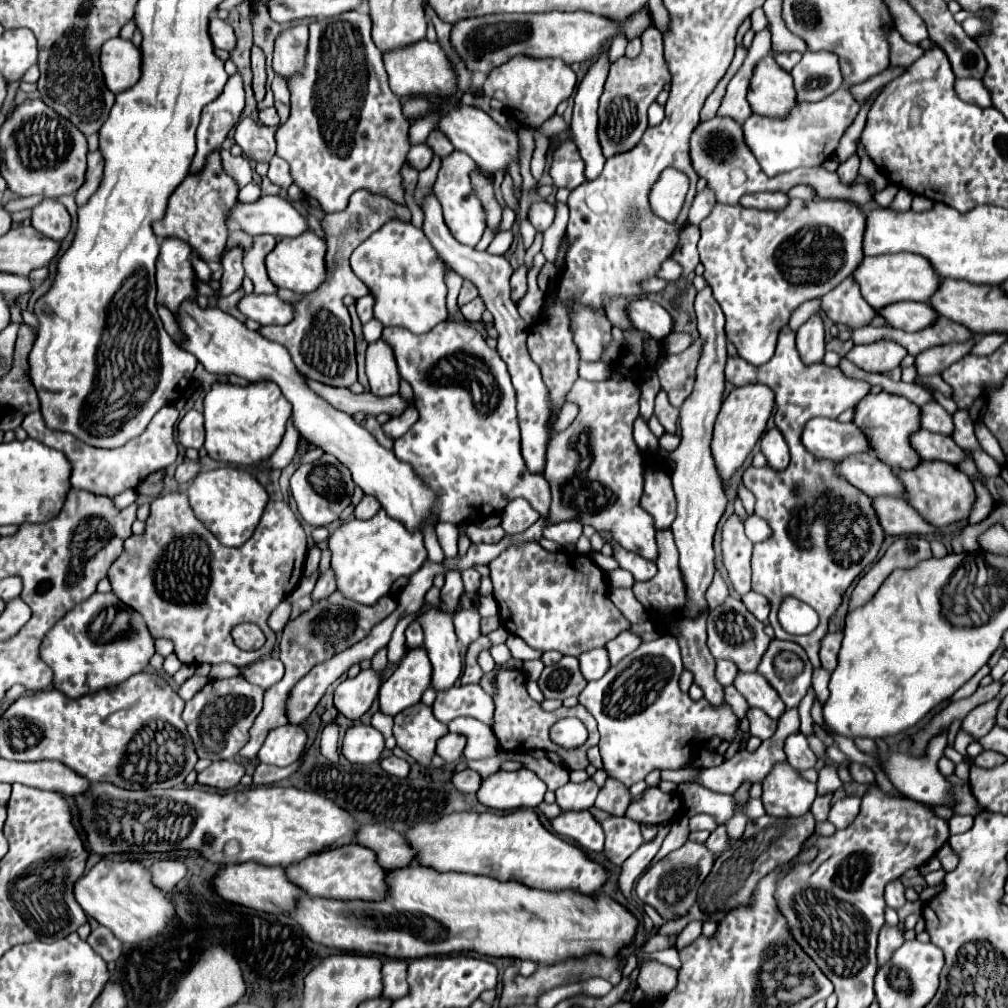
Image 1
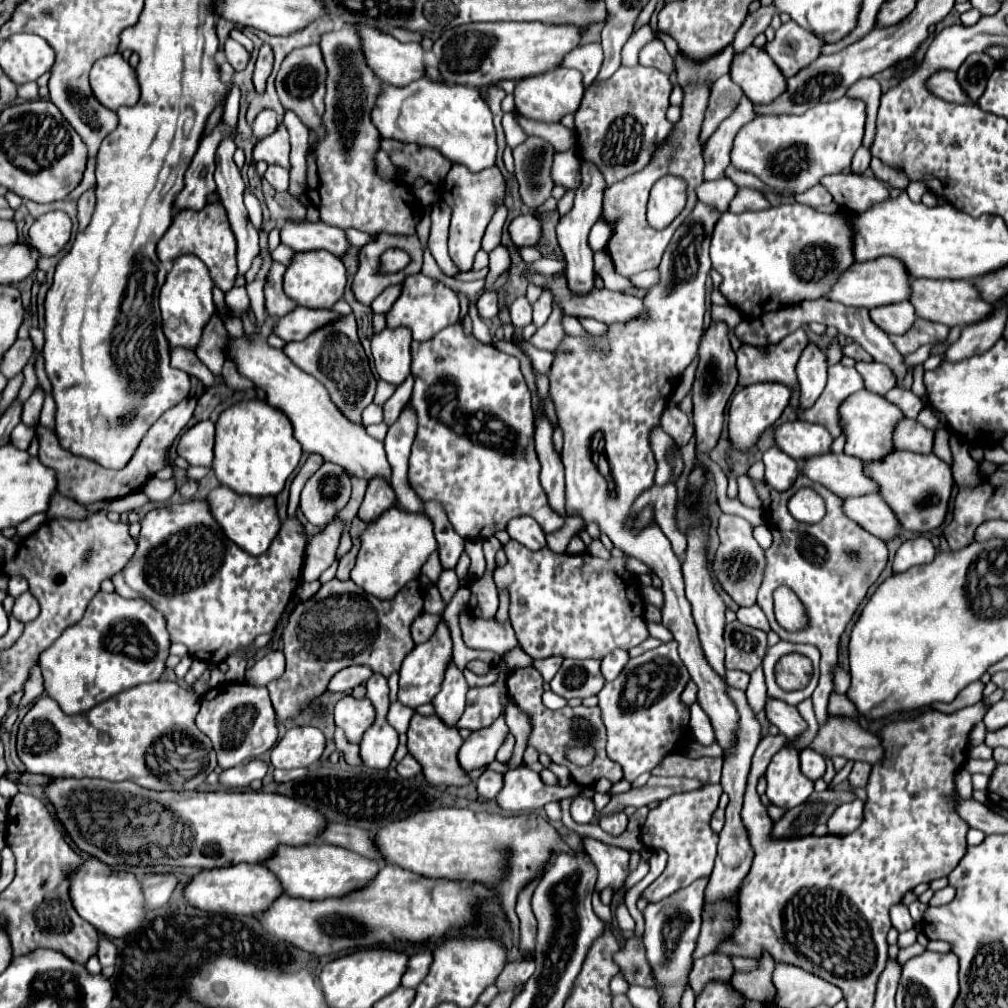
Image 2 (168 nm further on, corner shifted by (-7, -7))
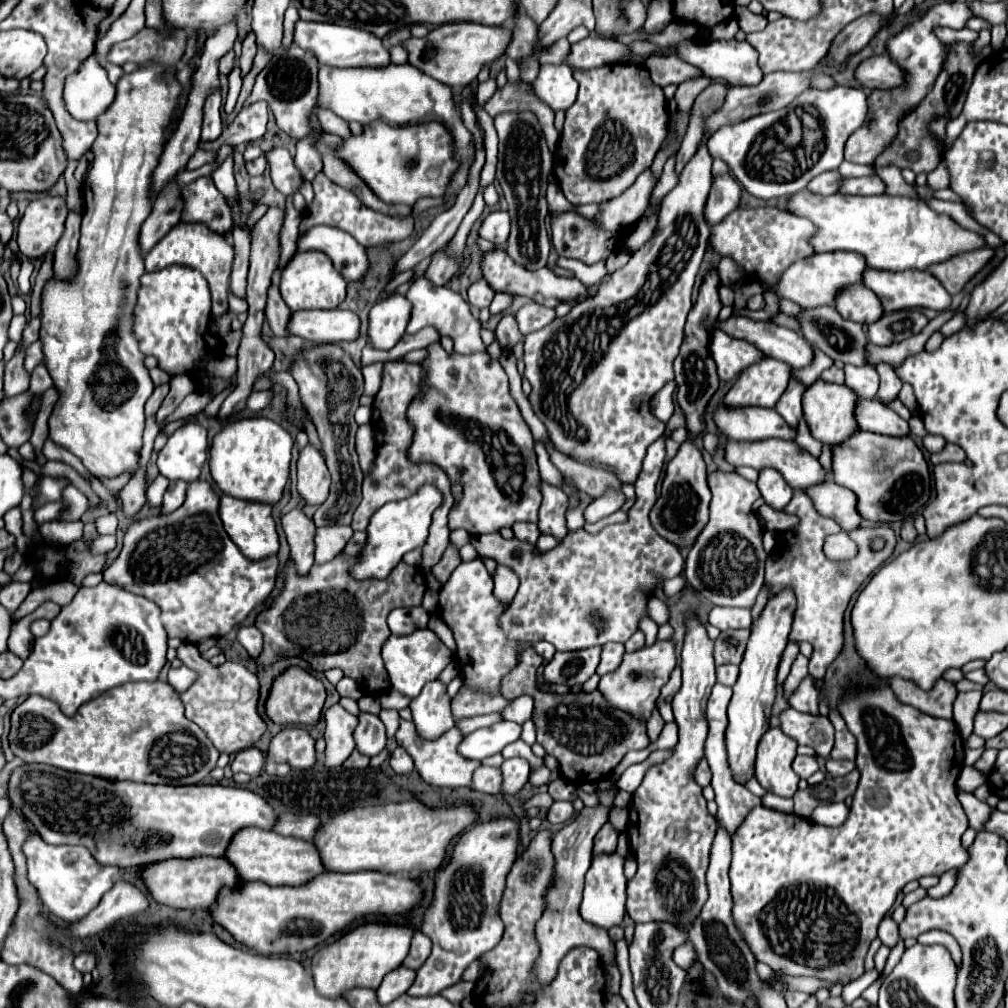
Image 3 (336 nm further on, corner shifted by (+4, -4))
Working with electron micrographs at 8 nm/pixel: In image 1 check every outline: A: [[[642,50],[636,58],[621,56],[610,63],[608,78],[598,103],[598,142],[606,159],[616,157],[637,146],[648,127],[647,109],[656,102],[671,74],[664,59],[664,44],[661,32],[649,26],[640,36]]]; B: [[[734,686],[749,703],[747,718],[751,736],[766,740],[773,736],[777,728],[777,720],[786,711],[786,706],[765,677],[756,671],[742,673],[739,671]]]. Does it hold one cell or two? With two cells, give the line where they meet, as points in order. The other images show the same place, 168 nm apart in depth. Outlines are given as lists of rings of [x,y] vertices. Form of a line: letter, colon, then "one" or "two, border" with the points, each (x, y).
A: one
B: two, border (750, 708), (762, 709), (775, 721)

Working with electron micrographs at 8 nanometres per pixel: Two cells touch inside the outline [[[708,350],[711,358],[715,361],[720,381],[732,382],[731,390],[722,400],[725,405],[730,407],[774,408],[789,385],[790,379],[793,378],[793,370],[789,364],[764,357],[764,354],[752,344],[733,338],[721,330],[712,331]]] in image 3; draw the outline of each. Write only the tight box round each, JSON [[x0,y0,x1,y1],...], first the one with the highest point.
[[708,330,764,382],[722,357,793,408]]

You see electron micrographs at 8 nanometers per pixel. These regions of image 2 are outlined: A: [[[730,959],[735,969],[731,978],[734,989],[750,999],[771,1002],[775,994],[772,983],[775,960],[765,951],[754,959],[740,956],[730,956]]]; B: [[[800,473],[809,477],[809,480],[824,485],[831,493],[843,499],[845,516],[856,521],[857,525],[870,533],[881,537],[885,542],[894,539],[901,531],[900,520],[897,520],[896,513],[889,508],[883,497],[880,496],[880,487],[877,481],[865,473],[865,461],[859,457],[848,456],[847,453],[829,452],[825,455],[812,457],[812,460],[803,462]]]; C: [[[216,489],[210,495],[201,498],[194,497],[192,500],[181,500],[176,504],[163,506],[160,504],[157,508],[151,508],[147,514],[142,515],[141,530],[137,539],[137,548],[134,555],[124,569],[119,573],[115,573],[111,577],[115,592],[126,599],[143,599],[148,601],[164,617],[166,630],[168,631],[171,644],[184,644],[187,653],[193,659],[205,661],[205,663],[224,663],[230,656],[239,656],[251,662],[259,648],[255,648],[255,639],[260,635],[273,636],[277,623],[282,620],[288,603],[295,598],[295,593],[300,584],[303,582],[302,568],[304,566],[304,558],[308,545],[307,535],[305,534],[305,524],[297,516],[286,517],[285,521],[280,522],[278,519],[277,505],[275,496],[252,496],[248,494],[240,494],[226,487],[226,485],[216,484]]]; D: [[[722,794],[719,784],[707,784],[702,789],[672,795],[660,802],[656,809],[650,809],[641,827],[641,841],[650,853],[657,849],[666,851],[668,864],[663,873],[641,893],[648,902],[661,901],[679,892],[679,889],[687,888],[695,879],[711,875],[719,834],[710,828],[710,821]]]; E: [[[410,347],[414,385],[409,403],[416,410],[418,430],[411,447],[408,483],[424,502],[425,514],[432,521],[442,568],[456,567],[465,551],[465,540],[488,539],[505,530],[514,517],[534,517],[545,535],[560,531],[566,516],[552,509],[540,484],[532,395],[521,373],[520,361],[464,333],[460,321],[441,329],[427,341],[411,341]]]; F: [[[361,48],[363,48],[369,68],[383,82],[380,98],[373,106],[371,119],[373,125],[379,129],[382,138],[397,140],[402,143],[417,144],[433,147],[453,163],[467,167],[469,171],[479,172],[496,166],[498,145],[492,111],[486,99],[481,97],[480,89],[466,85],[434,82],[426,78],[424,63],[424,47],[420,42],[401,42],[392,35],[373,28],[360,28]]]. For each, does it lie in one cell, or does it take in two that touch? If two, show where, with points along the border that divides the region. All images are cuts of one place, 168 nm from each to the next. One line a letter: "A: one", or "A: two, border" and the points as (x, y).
A: two, border (754, 959), (756, 966), (753, 969), (735, 971)
B: two, border (879, 494), (872, 492), (843, 499)
C: two, border (204, 498), (209, 513), (221, 530), (243, 550), (254, 555), (267, 548), (281, 523)
D: one
E: two, border (424, 502), (434, 500), (446, 513), (451, 526), (465, 539)
F: two, border (425, 78), (417, 78), (408, 84), (399, 86), (383, 84)

